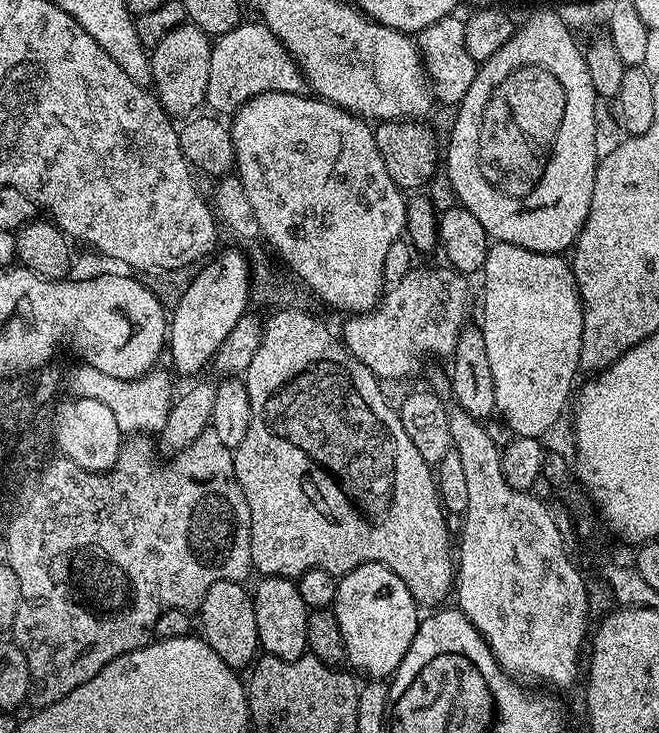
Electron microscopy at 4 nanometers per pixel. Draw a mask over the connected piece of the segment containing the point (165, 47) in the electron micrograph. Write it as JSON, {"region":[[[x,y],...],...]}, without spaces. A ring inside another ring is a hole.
{"region":[[[191,22],[174,29],[162,42],[151,49],[152,88],[165,112],[173,118],[195,113],[199,104],[205,103],[206,78],[210,78],[210,54],[213,41],[203,30]]]}

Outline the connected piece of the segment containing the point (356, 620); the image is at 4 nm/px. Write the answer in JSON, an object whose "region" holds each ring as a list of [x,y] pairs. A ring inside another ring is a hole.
{"region":[[[378,562],[360,564],[337,579],[334,611],[338,626],[342,626],[347,663],[372,680],[384,680],[395,673],[402,658],[406,658],[422,619],[421,609],[410,590],[406,590],[406,582]]]}

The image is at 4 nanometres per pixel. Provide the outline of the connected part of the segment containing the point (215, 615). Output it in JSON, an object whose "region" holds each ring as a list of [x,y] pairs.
{"region":[[[234,580],[214,582],[214,586],[206,590],[198,609],[199,635],[208,643],[210,650],[214,650],[214,654],[226,662],[226,666],[237,670],[247,669],[261,651],[258,622],[254,622],[252,592],[244,587],[243,583]]]}

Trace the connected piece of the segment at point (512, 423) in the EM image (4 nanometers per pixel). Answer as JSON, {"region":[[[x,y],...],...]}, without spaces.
{"region":[[[493,243],[486,254],[486,262],[482,269],[484,276],[484,341],[486,342],[486,355],[490,358],[490,375],[494,377],[494,398],[496,399],[496,412],[498,416],[508,423],[513,437],[535,436],[543,437],[543,432],[548,432],[560,420],[568,400],[573,399],[574,385],[577,383],[576,372],[581,371],[580,351],[582,350],[582,322],[584,321],[584,306],[580,303],[580,291],[572,273],[572,265],[563,255],[550,252],[535,252],[526,250],[522,246],[513,244]]]}

